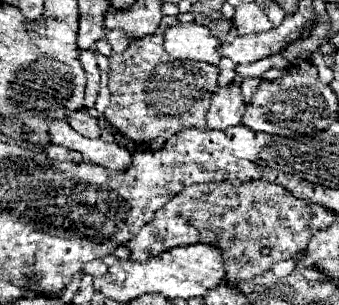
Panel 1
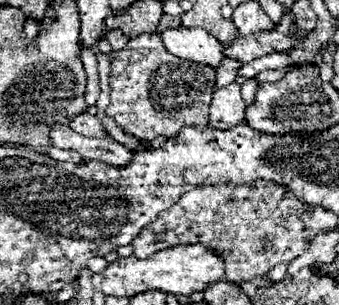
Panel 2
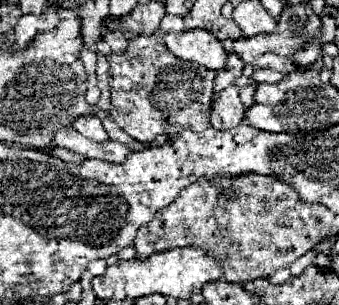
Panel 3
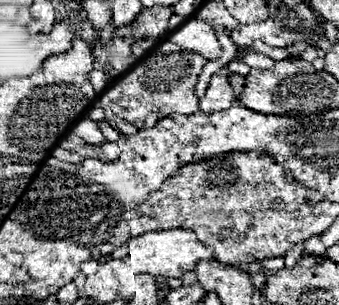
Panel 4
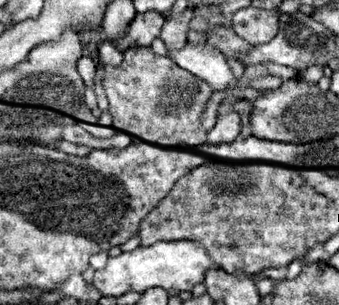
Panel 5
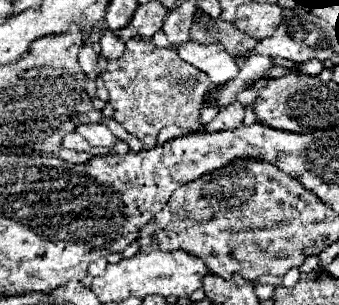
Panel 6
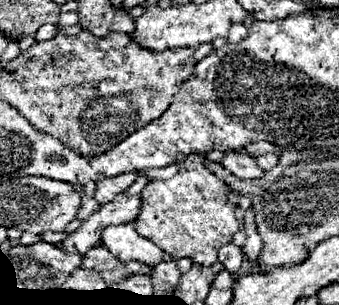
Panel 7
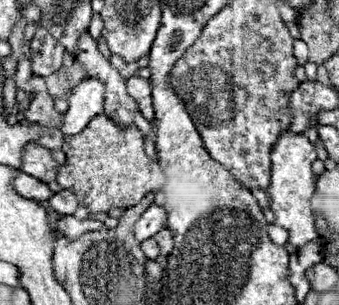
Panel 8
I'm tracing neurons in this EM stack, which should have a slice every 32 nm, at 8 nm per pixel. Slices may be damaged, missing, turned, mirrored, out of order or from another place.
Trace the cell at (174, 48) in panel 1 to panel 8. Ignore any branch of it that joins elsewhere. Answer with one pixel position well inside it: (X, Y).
(87, 98)

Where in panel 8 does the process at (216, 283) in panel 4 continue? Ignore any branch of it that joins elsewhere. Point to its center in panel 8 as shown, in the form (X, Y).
(309, 98)

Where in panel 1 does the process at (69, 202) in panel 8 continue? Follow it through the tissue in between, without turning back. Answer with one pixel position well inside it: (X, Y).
(119, 41)

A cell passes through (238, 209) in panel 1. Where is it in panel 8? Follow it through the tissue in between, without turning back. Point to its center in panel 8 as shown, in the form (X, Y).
(235, 79)

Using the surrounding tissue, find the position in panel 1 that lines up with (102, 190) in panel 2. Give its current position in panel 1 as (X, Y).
(100, 190)

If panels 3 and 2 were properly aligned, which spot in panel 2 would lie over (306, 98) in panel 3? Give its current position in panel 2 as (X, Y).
(308, 98)

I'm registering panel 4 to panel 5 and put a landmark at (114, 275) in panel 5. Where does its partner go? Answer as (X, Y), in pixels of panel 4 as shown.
(103, 281)

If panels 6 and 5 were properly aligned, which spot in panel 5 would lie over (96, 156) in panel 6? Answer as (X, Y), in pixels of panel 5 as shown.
(98, 149)

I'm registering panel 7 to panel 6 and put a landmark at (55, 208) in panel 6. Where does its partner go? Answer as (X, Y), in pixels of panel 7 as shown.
(282, 97)

